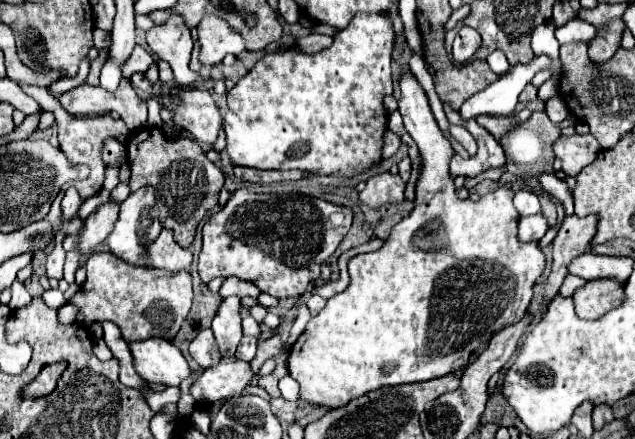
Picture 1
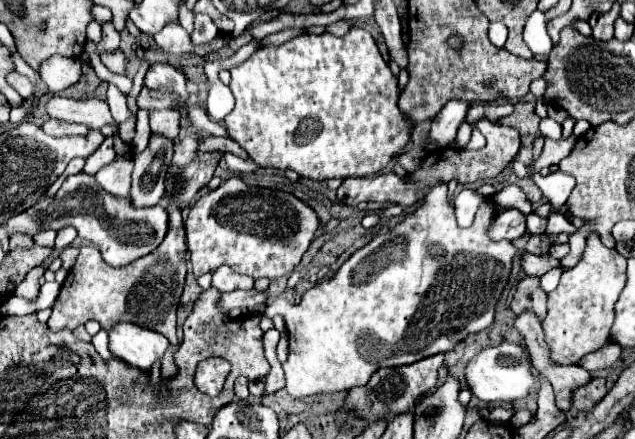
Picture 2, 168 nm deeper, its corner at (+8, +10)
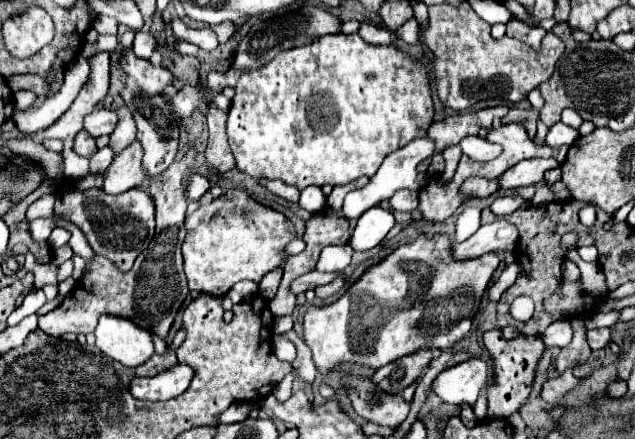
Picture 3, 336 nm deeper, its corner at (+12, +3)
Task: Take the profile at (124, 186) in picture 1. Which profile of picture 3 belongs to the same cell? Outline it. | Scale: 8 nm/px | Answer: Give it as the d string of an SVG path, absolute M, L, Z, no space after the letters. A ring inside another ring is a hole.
M94 109L84 117L84 131L88 131L92 137L112 135L116 123L118 123L118 115L114 111Z

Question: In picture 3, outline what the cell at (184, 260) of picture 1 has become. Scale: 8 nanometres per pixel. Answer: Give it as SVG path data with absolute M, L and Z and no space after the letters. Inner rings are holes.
M138 187L120 195L108 195L102 189L68 189L64 195L56 195L54 209L62 211L56 213L58 217L82 229L96 255L110 259L120 271L128 271L132 267L134 259L146 249L154 235L154 201Z

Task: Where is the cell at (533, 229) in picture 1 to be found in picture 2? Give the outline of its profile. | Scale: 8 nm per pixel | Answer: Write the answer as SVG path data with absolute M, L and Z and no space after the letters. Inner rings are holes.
M520 210L498 212L488 226L488 238L492 240L518 240L526 234L526 216Z

